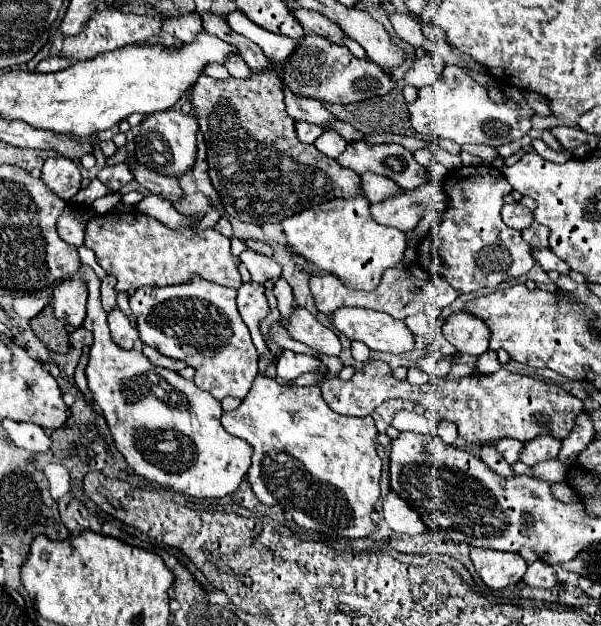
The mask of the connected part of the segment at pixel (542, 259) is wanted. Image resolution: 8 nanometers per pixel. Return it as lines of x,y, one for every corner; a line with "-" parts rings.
535,250
533,252
533,258
543,266
543,270
557,270
559,274
569,274
569,266
563,262
563,260
559,260
551,250

